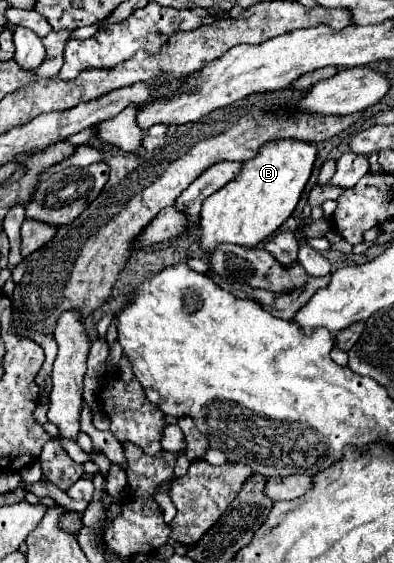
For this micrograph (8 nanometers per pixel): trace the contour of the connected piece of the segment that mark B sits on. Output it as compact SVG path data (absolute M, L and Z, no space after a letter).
M292 138L266 142L252 160L242 162L242 174L204 200L200 214L200 246L206 252L216 250L218 244L252 248L276 232L280 224L294 212L312 174L316 156L318 148L312 142Z

